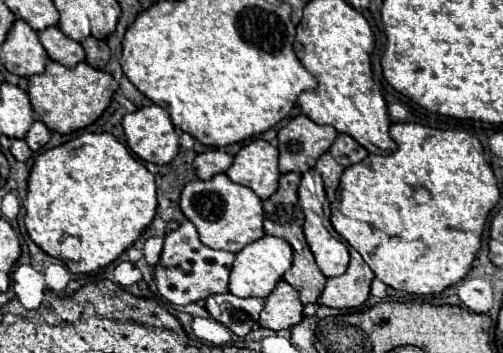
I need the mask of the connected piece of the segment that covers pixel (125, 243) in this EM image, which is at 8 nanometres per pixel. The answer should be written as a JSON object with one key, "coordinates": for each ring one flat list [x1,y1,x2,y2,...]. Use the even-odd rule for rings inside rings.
{"coordinates":[[84,132,76,138,72,138,69,142,56,146,52,150,46,150,42,152,36,160,34,160,34,166,32,166,32,172,30,172,30,180,28,180,28,196,24,200,24,208,26,208,26,230,30,234,30,238,50,256,58,258,64,262,64,266,68,266,70,272,74,274,86,274,86,272,94,272,98,268,104,268,108,266,110,262,114,262,126,248,130,248,138,238,140,234,152,224,154,216,156,216,156,184,154,184,154,176,144,168,144,164,140,164,136,158,132,158,130,150,120,144,112,134,108,132,102,132,102,134,92,134,92,132]]}

